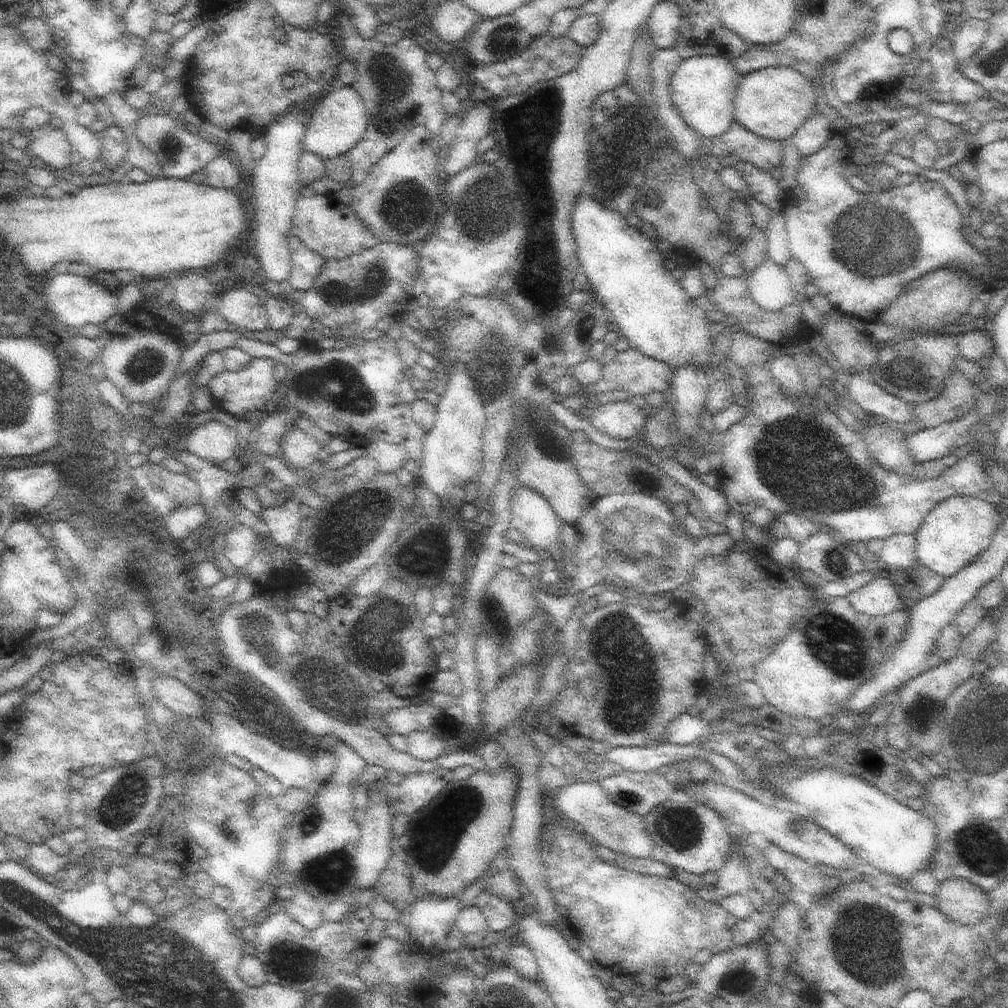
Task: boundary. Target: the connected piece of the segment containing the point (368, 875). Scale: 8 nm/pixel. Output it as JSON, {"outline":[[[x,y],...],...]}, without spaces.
{"outline":[[[376,788],[372,790],[369,795],[370,802],[367,808],[364,810],[364,820],[362,821],[361,827],[361,837],[359,840],[359,845],[357,846],[357,853],[355,856],[355,863],[357,866],[357,886],[356,889],[369,888],[372,889],[373,886],[378,882],[382,872],[386,870],[390,858],[392,858],[392,814],[388,810],[389,806],[386,804],[385,794]]]}

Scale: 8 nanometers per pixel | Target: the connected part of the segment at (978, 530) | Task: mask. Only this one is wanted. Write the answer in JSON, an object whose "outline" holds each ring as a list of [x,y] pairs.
{"outline":[[[953,496],[938,504],[934,510],[922,521],[922,526],[915,534],[917,540],[917,555],[919,565],[926,565],[931,571],[937,572],[943,577],[951,577],[971,565],[989,546],[1002,524],[1002,517],[996,510],[996,505],[990,501],[973,496]]]}

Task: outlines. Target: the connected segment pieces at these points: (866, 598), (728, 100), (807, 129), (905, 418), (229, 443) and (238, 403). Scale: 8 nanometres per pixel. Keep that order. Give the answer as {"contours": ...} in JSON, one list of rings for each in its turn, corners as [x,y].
{"contours":[[[[887,575],[874,579],[866,586],[851,592],[846,598],[858,613],[869,614],[872,618],[905,608],[902,597]]],[[[724,55],[693,56],[683,60],[672,77],[671,95],[675,107],[682,113],[683,120],[702,137],[716,140],[737,120],[735,98],[743,74],[733,62]]],[[[817,112],[792,135],[790,142],[804,158],[820,152],[833,134],[830,120]]],[[[864,372],[849,377],[845,393],[867,413],[883,416],[884,419],[894,422],[906,423],[915,420],[913,406],[909,402],[883,391]]],[[[214,419],[202,421],[186,436],[187,451],[200,458],[212,462],[226,462],[229,458],[236,456],[238,452],[239,440],[237,429],[228,428],[223,423]]],[[[255,358],[246,368],[239,371],[224,371],[215,376],[206,385],[214,401],[218,401],[216,408],[242,418],[250,409],[262,409],[277,400],[279,385],[274,376],[277,361],[271,358]]]]}

